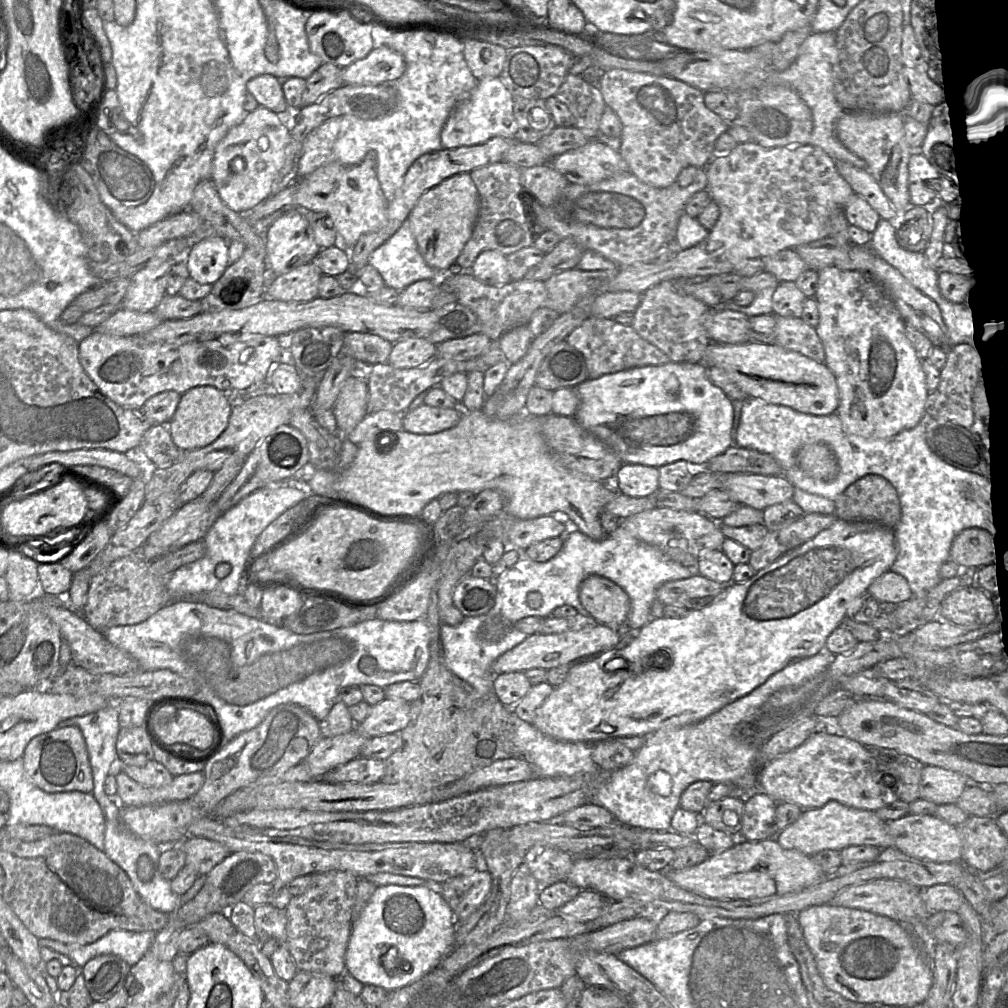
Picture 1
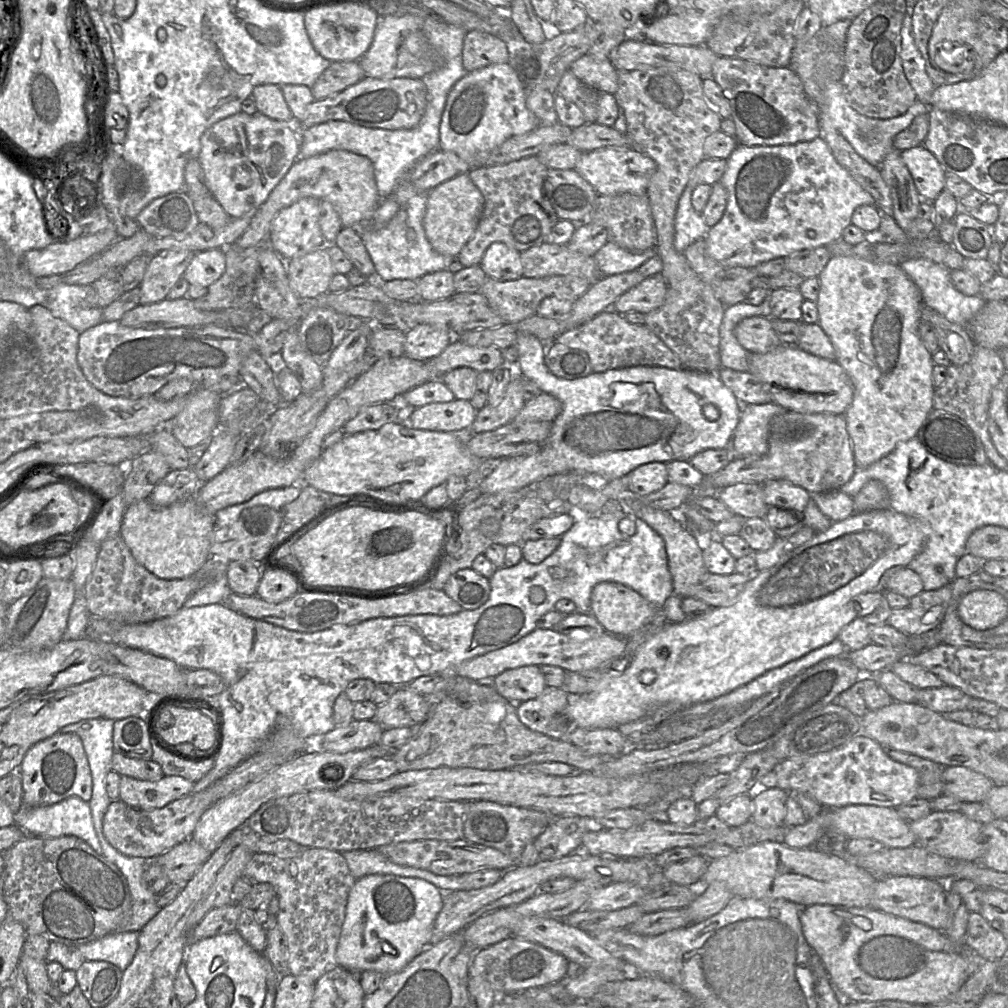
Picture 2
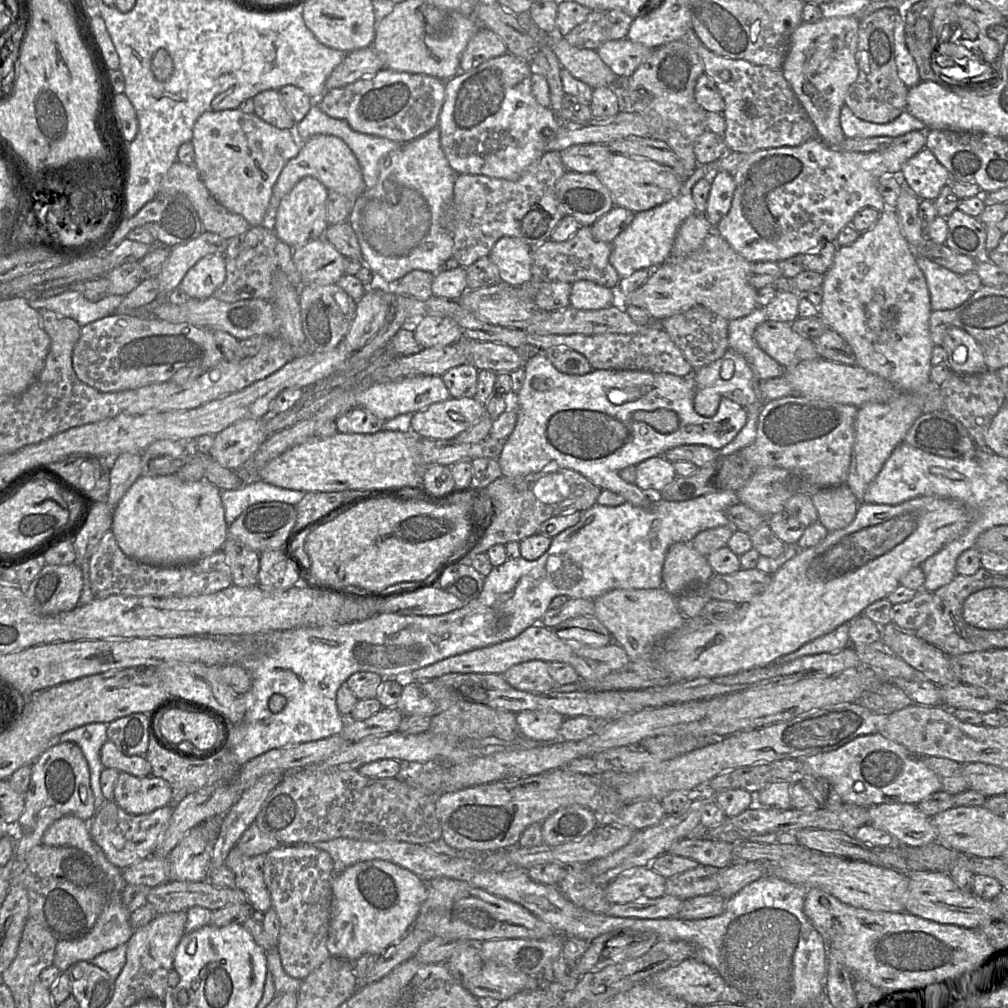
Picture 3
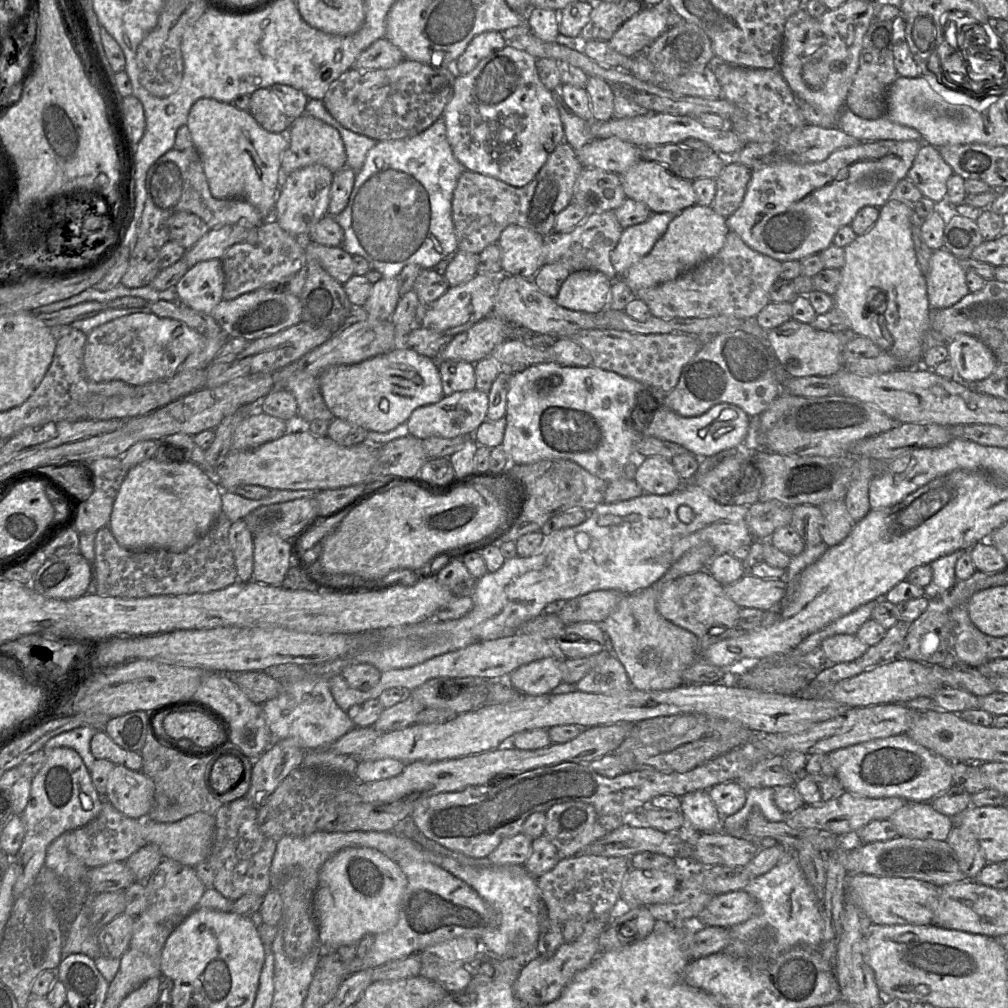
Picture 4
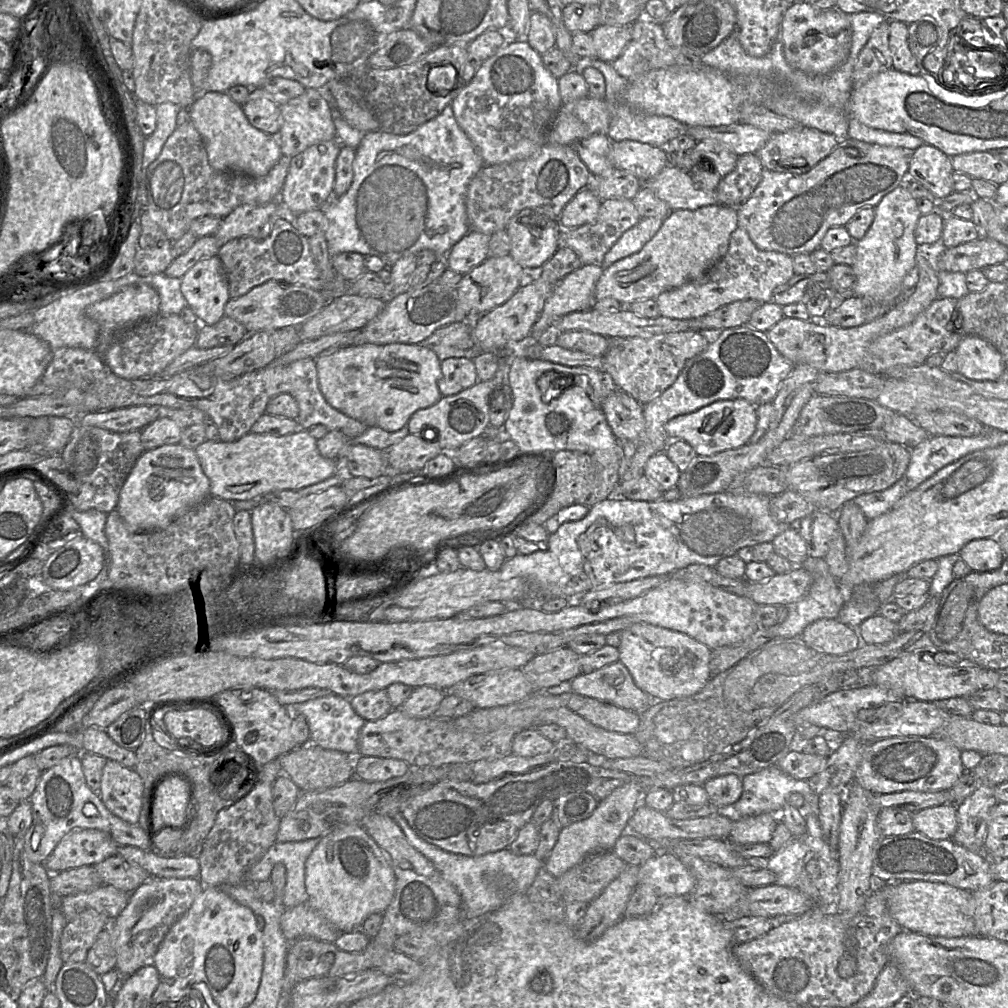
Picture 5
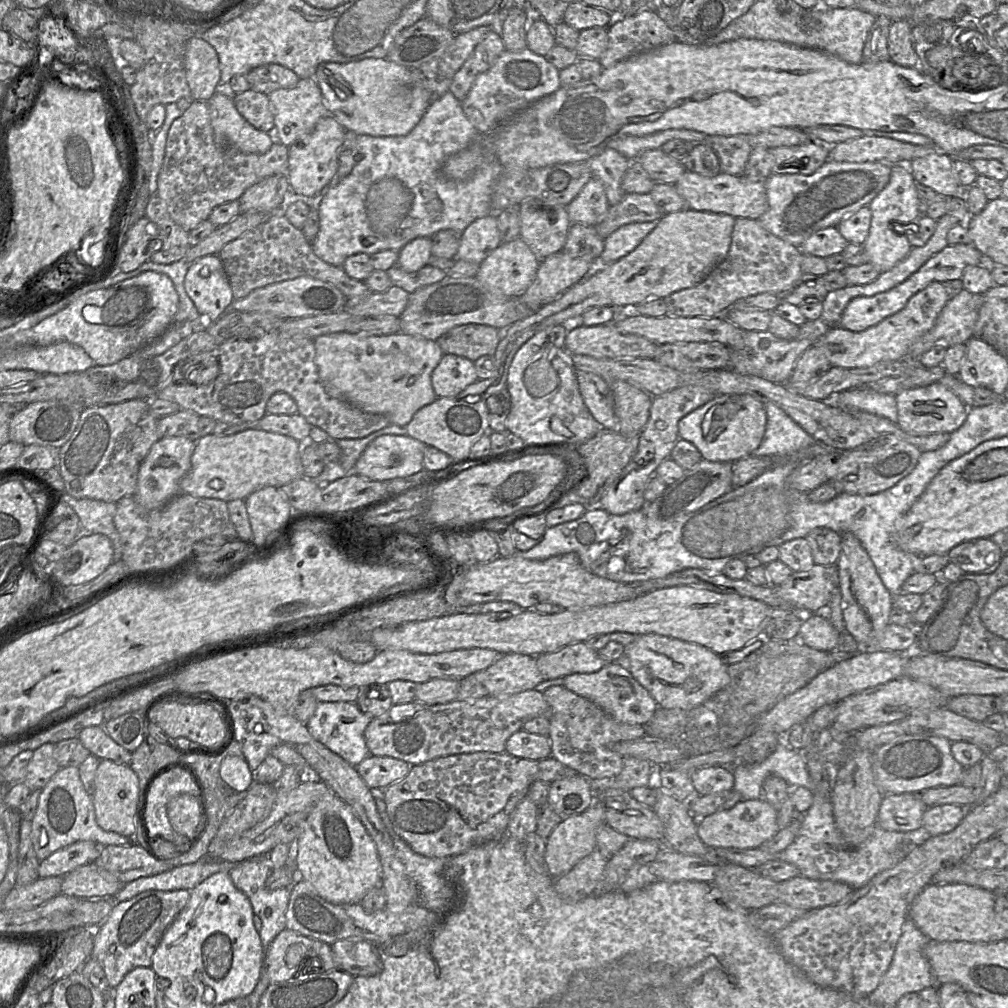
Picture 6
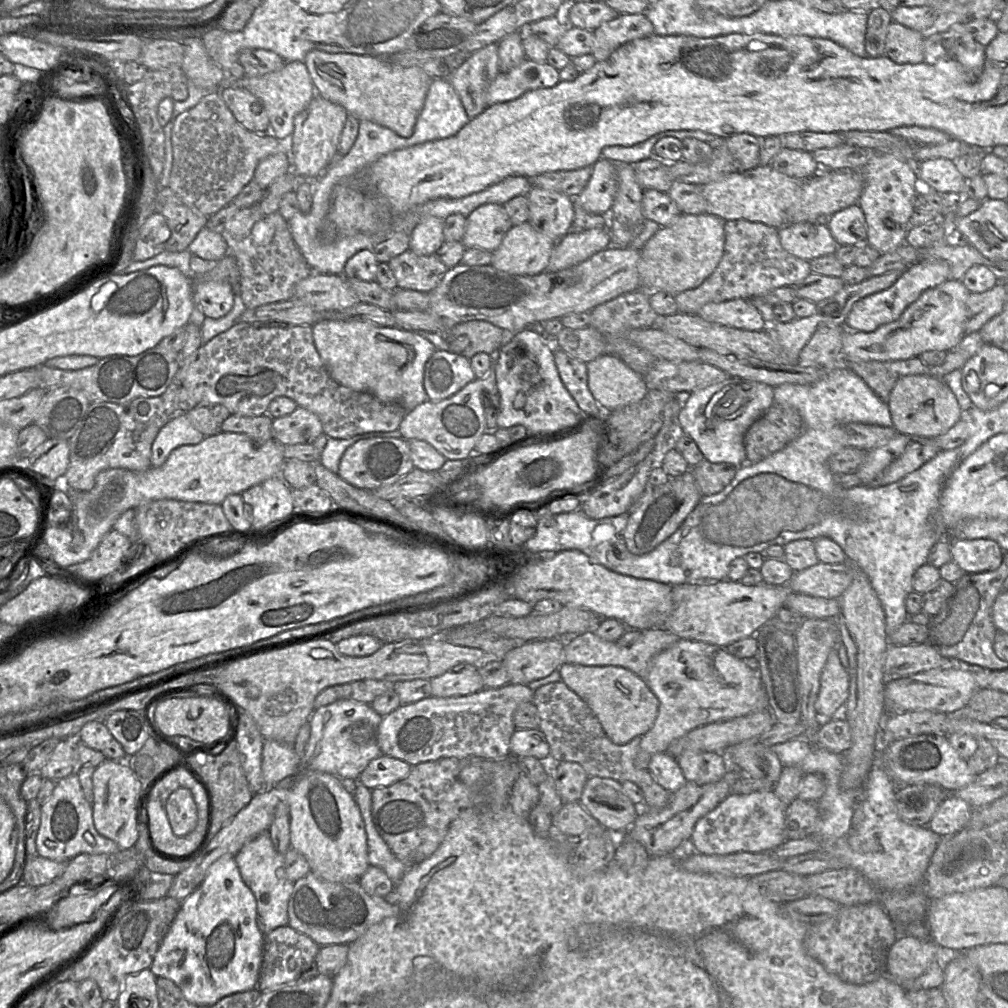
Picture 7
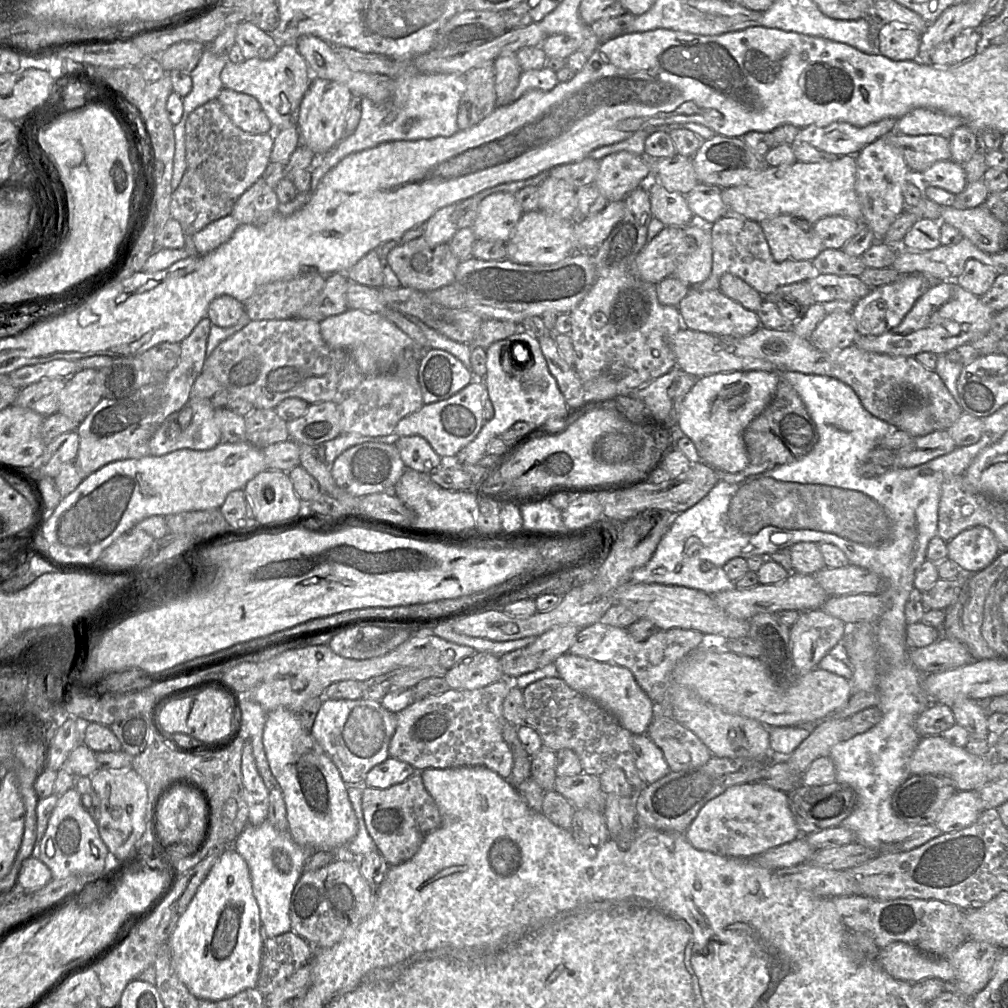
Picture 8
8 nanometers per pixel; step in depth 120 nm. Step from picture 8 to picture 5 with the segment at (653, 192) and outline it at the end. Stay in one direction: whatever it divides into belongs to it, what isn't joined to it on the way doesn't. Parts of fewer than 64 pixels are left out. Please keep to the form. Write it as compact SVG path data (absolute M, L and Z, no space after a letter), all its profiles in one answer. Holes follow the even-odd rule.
M617 198L602 201L594 222L561 231L558 238L558 248L573 250L583 265L602 266L605 254L624 232L635 226L640 220L641 217L632 200Z

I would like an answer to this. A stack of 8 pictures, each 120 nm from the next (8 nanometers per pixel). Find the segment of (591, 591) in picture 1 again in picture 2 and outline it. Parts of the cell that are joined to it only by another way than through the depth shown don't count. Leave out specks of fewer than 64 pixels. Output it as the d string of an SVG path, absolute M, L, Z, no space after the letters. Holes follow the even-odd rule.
M600 582L591 592L590 614L605 628L607 632L620 633L627 637L650 624L662 614L662 609L656 608L641 594L632 588L618 582Z

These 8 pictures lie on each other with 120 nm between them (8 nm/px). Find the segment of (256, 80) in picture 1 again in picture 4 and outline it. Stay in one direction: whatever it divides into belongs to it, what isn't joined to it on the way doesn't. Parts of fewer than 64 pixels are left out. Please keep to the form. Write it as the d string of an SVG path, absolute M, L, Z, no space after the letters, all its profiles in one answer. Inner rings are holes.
M260 88L250 95L249 112L268 132L281 133L289 128L291 119L284 113L269 88Z

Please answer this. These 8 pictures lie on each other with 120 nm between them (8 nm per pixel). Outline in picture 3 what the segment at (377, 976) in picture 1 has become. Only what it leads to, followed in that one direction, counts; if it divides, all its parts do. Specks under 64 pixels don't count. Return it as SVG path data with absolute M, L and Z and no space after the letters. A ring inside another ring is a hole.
M385 860L358 862L332 881L327 949L331 956L355 962L364 954L382 955L412 928L427 898L425 881Z

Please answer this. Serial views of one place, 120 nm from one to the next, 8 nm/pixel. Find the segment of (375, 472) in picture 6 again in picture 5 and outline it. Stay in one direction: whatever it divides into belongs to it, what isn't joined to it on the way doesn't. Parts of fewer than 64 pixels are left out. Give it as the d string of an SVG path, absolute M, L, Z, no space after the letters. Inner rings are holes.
M409 434L398 443L389 446L385 450L388 458L386 476L395 477L398 474L422 471L429 460L444 452L435 440L427 440Z

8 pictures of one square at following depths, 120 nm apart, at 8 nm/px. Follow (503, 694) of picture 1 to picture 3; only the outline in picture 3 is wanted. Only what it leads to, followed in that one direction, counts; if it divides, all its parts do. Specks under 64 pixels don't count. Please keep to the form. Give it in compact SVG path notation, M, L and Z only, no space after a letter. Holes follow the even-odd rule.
M541 660L514 665L502 676L513 688L538 695L550 694L557 686L549 673L549 663Z

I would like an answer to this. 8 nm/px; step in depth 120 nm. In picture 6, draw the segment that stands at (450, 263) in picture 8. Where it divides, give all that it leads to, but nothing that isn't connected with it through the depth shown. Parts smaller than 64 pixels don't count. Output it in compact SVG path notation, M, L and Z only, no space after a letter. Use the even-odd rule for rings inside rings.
M395 263L386 272L392 282L392 286L400 287L409 294L425 286L437 283L447 276L447 271L430 264L415 272L406 272Z

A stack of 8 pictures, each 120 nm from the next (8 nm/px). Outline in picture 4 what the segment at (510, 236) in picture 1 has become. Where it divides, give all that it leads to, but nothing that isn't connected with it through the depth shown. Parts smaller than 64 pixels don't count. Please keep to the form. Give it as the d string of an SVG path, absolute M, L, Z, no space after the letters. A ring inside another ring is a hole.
M564 141L549 154L535 177L523 187L513 187L493 177L463 171L452 197L452 221L458 250L479 254L496 243L509 225L519 225L541 236L549 235L558 214L573 201L574 184L583 169L576 151Z

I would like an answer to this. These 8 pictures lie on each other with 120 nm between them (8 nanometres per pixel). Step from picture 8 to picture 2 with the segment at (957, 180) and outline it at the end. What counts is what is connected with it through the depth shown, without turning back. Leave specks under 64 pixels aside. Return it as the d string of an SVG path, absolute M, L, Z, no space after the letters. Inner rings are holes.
M923 145L900 153L922 201L933 205L936 197L945 189L945 170L936 157Z

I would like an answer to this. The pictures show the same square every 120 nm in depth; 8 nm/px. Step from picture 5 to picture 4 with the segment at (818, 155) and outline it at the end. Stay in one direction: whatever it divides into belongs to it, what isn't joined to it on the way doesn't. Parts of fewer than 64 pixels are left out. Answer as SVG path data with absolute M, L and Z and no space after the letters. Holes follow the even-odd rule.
M806 124L775 142L748 143L733 158L751 170L760 169L777 161L791 161L803 165L822 162L834 151L859 143L860 141L857 138L846 134L839 127L823 128Z

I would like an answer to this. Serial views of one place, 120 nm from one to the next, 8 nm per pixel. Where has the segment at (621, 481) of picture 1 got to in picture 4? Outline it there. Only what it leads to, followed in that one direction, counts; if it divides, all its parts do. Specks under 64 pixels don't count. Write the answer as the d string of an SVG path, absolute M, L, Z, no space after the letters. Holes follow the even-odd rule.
M662 456L640 459L634 480L644 493L652 495L671 494L683 486L683 481L672 462Z

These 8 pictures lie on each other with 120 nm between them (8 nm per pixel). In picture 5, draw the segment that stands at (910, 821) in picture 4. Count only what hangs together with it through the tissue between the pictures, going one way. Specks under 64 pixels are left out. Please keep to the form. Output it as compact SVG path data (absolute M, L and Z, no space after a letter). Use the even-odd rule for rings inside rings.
M944 804L920 810L912 814L915 831L934 840L953 839L957 829L957 814L954 804Z

